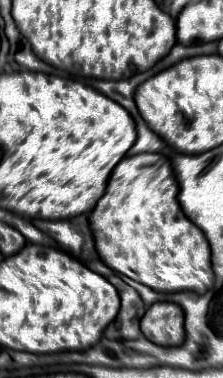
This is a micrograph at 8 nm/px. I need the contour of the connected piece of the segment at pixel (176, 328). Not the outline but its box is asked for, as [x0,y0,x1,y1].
[140,302,184,346]

